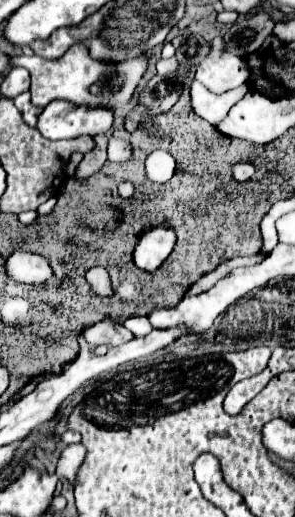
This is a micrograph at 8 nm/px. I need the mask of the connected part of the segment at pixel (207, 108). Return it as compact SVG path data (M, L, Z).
M193 81L191 85L191 99L193 99L193 109L199 117L203 117L205 121L209 121L211 125L219 125L219 121L223 121L229 113L229 109L247 93L247 85L225 91L221 95L211 93L209 89L205 89L199 81Z

